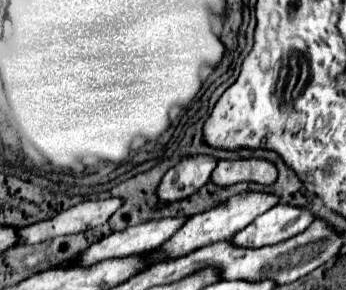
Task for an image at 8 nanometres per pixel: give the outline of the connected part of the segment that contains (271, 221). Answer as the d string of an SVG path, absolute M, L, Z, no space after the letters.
M278 204L276 208L270 208L268 212L252 220L248 228L240 230L232 238L232 244L240 248L262 248L278 244L304 232L304 228L308 228L308 224L312 222L312 212L308 212L306 208Z

